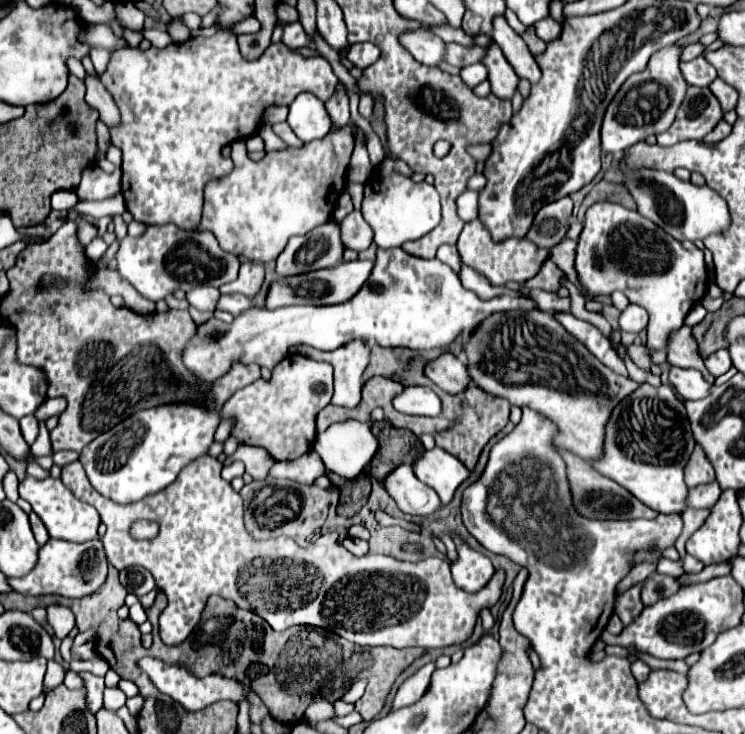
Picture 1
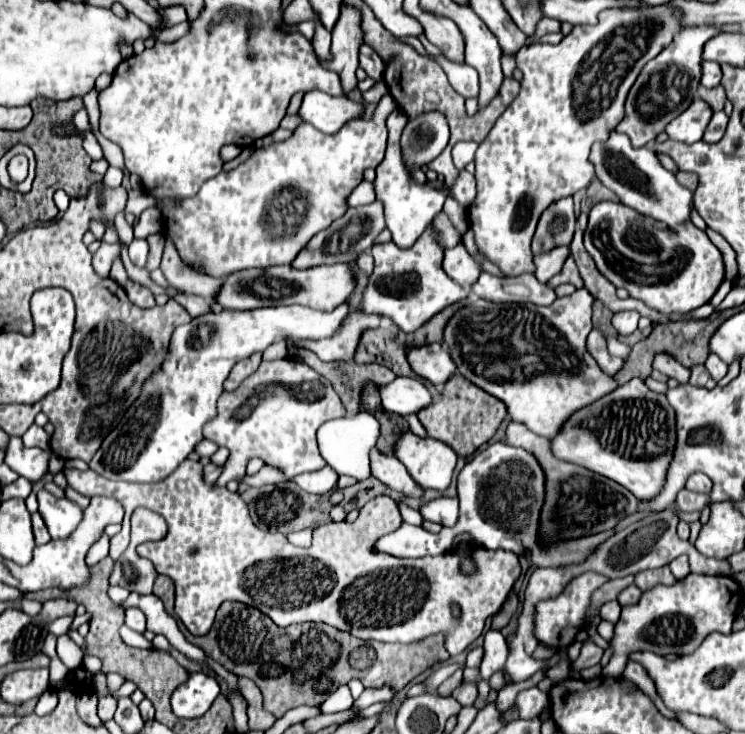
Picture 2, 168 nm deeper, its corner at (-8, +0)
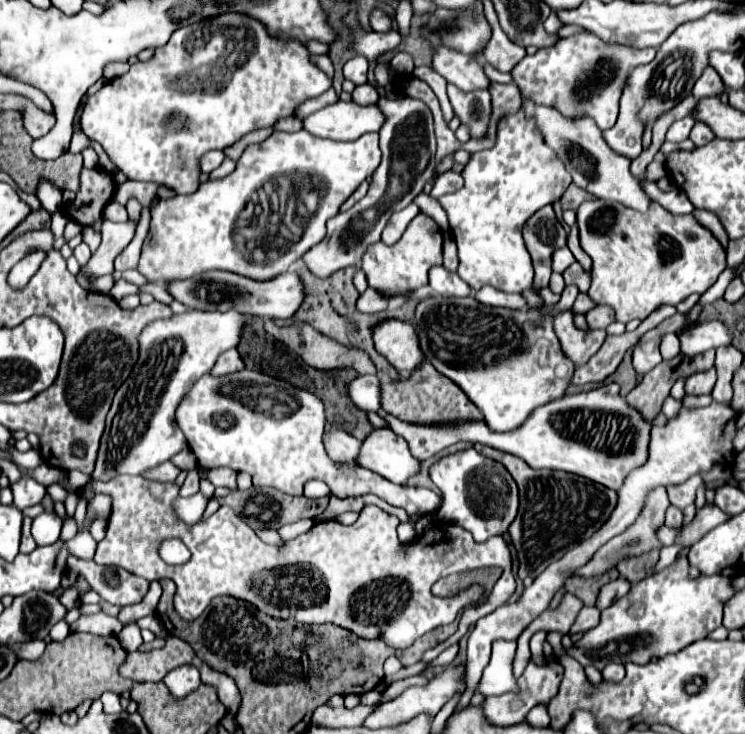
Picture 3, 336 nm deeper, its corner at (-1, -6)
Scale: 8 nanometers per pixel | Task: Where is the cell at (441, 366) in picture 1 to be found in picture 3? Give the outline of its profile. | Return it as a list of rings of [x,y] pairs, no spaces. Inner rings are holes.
[[[385,319],[371,327],[373,345],[403,377],[417,369],[423,361],[417,333],[413,325],[399,319]]]

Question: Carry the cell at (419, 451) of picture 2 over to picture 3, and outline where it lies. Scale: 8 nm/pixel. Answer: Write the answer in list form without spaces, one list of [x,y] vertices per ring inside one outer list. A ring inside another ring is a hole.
[[[389,427],[373,429],[367,435],[357,463],[397,485],[407,483],[407,479],[419,471],[419,461],[411,455],[405,439]]]

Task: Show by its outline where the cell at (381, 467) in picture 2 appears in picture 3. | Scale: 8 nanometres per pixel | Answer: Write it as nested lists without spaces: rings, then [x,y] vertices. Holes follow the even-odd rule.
[[[337,429],[337,433],[329,433],[329,431],[323,433],[323,445],[325,445],[327,455],[333,461],[337,461],[337,463],[341,463],[341,461],[355,463],[361,441],[357,441],[353,435]]]

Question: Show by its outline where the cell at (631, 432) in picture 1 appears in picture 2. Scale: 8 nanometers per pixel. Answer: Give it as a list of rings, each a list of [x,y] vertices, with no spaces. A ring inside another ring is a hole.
[[[632,379],[626,385],[620,385],[610,395],[602,397],[600,401],[576,411],[576,415],[568,419],[560,435],[552,439],[552,449],[558,459],[604,475],[626,487],[640,501],[648,501],[664,489],[668,463],[672,463],[672,451],[676,449],[676,411],[672,411],[666,395],[650,391],[642,379]]]

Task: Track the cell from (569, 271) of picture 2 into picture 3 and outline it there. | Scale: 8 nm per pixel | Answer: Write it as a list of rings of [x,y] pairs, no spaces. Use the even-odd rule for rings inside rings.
[[[575,261],[573,265],[569,265],[569,267],[563,271],[563,277],[565,277],[565,283],[567,283],[567,285],[575,283],[581,293],[585,293],[585,291],[589,289],[589,283],[591,283],[589,273],[587,273],[577,261]]]

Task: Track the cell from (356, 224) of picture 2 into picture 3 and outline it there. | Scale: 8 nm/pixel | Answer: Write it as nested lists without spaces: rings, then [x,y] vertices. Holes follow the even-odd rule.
[[[413,97],[379,99],[387,121],[381,127],[381,163],[373,171],[367,195],[349,211],[339,213],[327,221],[327,235],[321,243],[303,255],[303,263],[317,277],[329,277],[337,269],[361,265],[361,253],[381,239],[381,231],[395,211],[405,209],[427,181],[435,177],[435,131],[429,107]]]

